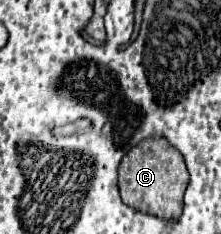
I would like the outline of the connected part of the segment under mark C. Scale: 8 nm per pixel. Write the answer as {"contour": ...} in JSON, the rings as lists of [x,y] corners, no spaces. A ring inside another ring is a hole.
{"contour":[[[161,136],[147,138],[133,146],[119,166],[119,190],[125,204],[145,214],[161,218],[177,218],[183,210],[183,192],[187,190],[189,174],[183,156]]]}

